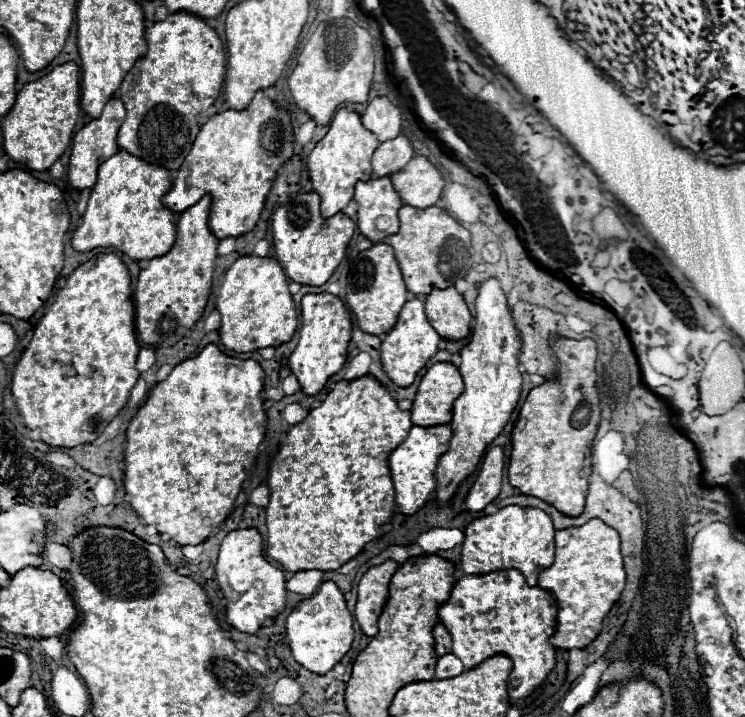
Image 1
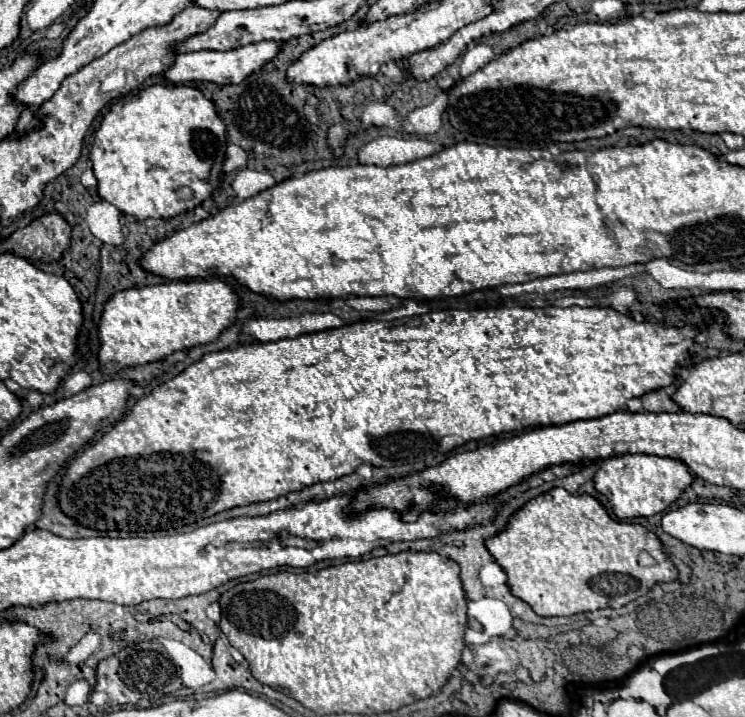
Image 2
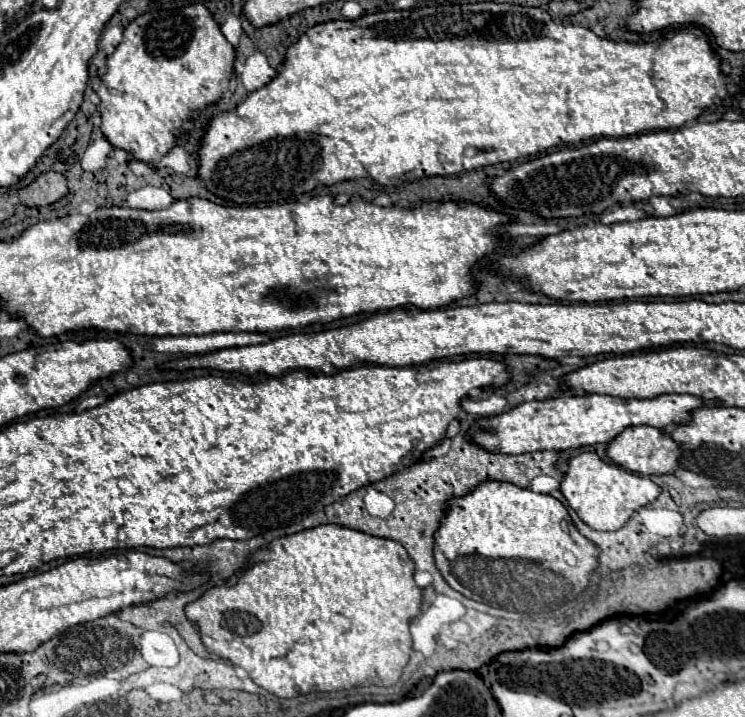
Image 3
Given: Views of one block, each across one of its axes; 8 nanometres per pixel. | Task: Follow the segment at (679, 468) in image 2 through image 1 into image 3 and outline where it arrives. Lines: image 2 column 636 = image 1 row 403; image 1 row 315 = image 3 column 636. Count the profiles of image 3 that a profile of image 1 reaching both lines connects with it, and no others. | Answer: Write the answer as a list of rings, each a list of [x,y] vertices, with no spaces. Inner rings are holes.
[[[582,452],[568,460],[568,470],[560,482],[560,492],[572,510],[592,528],[592,530],[618,530],[638,508],[656,500],[660,486],[646,476],[632,474],[620,466],[606,464],[594,452]]]

